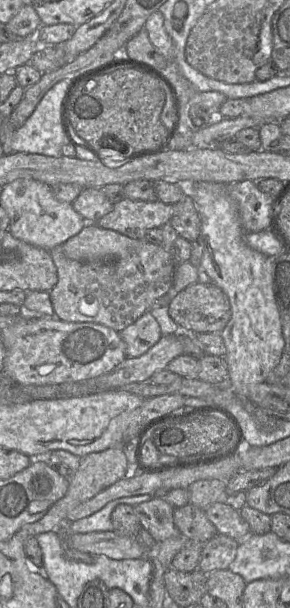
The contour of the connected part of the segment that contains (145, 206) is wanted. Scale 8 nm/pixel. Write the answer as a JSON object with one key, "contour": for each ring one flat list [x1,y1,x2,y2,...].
{"contour":[[121,198,114,202,111,212,96,222,101,228,144,240,148,230,166,225,173,214,173,206,156,200,134,201]]}

